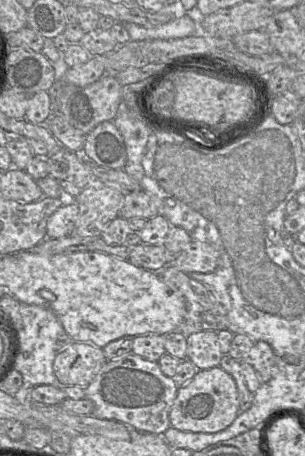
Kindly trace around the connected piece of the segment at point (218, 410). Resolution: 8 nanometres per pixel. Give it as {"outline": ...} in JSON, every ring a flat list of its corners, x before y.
{"outline":[[220,366,200,369,186,384,178,388,169,413,171,427,182,431,215,433,230,426,240,413,238,389,233,377]]}

